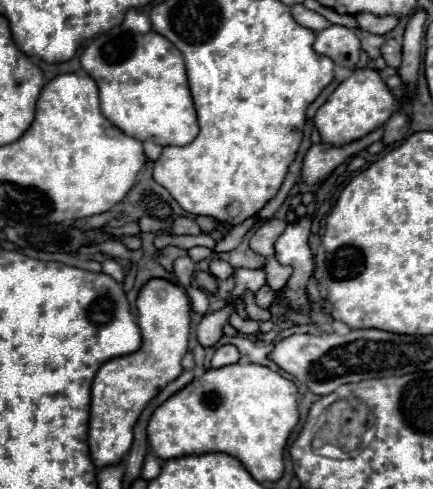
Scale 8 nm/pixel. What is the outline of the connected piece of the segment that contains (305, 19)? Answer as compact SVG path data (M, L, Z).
M294 4L294 6L290 8L290 12L292 12L292 16L294 16L294 20L296 20L298 24L302 24L302 26L314 30L314 32L320 32L320 30L324 30L324 28L330 26L330 22L328 22L324 16L316 14L316 12L308 10L308 8L304 8L302 4Z

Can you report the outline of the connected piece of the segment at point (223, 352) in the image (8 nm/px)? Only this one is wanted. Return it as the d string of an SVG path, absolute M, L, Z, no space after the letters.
M220 346L212 358L212 368L222 368L236 364L240 360L240 352L236 346Z

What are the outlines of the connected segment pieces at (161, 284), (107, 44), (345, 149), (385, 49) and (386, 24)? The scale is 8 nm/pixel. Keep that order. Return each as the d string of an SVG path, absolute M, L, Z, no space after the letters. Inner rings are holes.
M150 280L138 294L138 326L142 330L142 346L138 352L130 356L112 358L98 370L94 384L92 384L92 410L90 410L90 434L88 446L90 456L96 468L104 468L110 464L120 464L130 452L132 438L134 438L134 424L138 416L146 408L146 404L172 380L182 374L182 358L188 352L188 334L190 334L190 298L184 288L168 282L168 280Z
M114 28L110 32L98 34L90 42L90 46L82 52L80 64L98 84L102 114L128 136L140 142L154 140L162 146L184 146L198 136L198 120L186 80L182 54L178 52L178 48L174 48L174 44L170 44L158 32L132 34L132 32L124 32L122 28Z
M382 128L370 132L368 136L346 144L342 148L330 146L330 144L314 144L306 156L304 156L304 164L302 164L302 180L308 186L314 186L316 182L324 182L342 162L346 162L348 158L360 154L362 150L366 150L372 142L382 138Z
M386 38L386 42L382 44L380 52L382 52L382 58L386 60L388 66L392 66L392 68L400 66L400 62L402 62L402 46L400 46L398 40Z
M370 12L356 14L356 20L358 20L362 30L372 32L372 34L382 34L382 36L388 34L398 24L396 16L376 16L376 14L370 14Z

